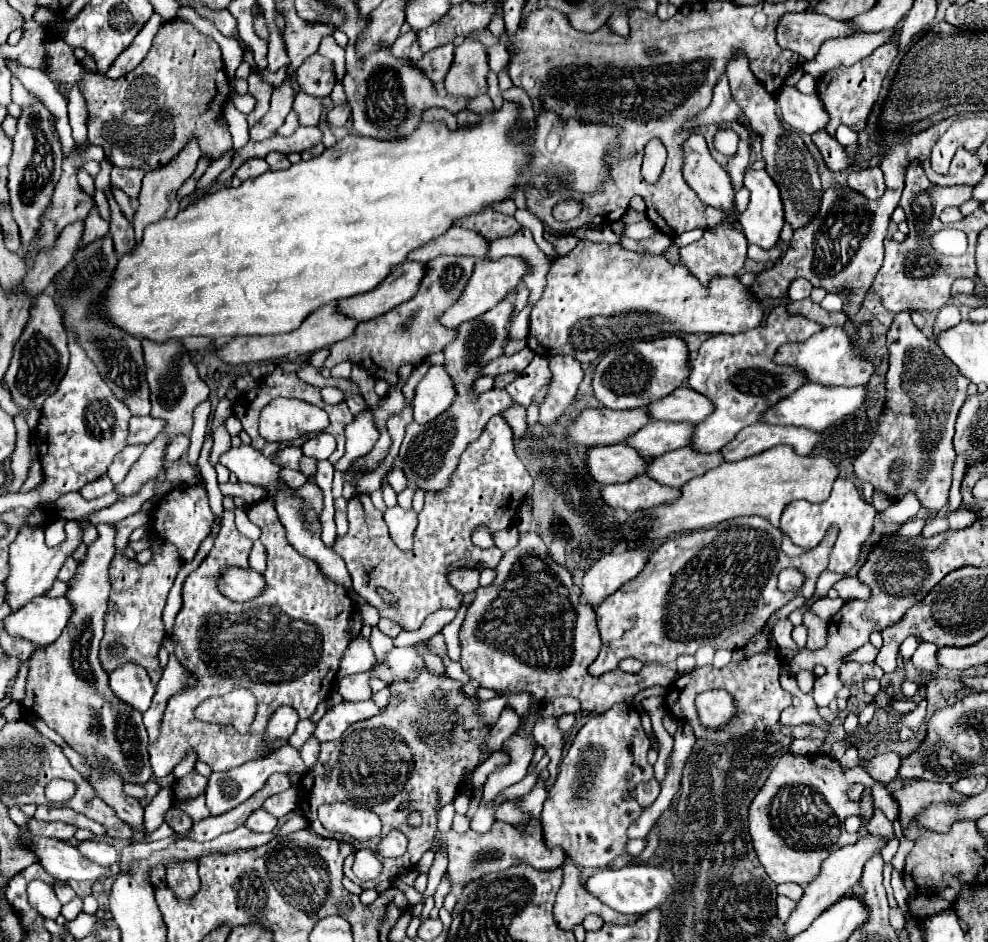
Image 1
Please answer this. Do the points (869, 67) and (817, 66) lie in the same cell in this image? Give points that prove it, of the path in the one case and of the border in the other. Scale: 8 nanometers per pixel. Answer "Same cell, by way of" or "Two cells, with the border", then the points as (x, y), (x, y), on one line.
Two cells, with the border (818, 79), (830, 70), (840, 66), (848, 67), (856, 64), (856, 62), (871, 56), (876, 48), (890, 41)

